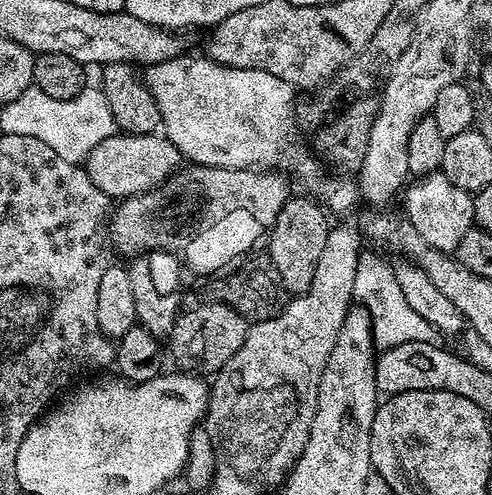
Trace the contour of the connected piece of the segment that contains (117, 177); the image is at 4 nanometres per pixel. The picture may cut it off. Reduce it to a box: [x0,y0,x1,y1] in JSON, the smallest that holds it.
[82,133,182,201]

